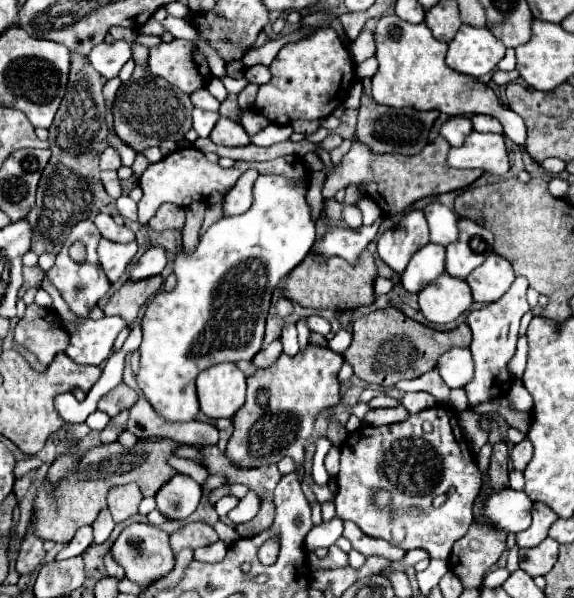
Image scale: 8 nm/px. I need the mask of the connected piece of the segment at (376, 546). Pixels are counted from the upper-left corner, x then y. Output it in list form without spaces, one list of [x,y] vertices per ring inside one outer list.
[[[344,521],[344,535],[352,543],[352,547],[366,557],[380,555],[380,557],[386,557],[386,559],[392,559],[392,561],[400,561],[406,555],[404,549],[400,549],[400,547],[396,547],[396,545],[384,541],[384,539],[374,539],[374,537],[364,535],[360,531],[360,527],[352,521]]]

